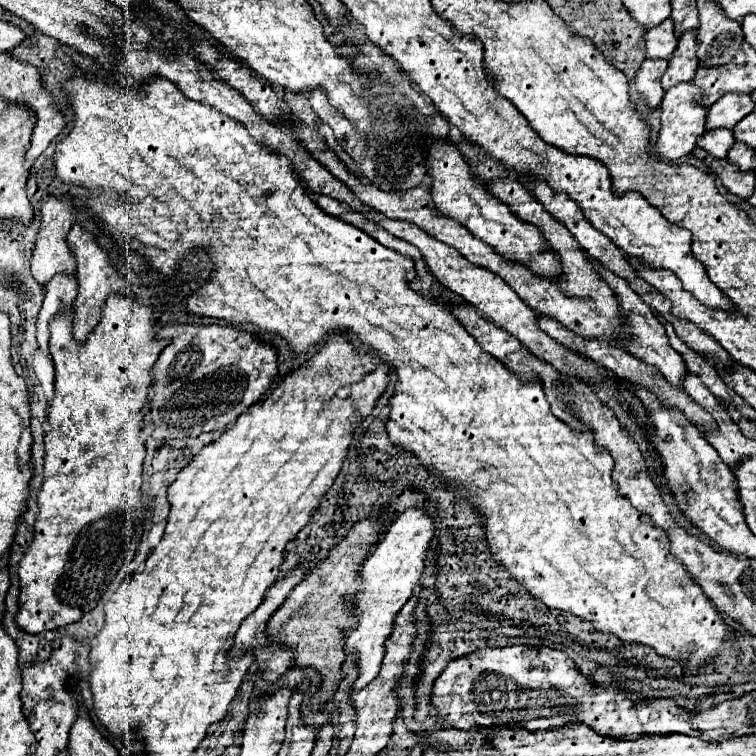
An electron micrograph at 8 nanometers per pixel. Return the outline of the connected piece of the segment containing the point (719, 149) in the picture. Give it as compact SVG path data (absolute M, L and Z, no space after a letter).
M714 128L714 130L708 130L700 140L698 140L698 148L710 152L712 156L716 158L726 158L730 146L736 142L734 138L734 132L732 130L726 130L726 128Z

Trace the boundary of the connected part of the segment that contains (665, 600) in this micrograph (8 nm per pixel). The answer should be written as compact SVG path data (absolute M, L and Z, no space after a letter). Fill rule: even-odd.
M76 76L76 78L66 82L64 88L72 98L72 112L76 118L74 118L72 132L62 142L58 142L58 146L56 146L54 164L56 164L56 176L62 182L70 182L70 184L84 186L84 188L92 190L92 198L88 202L92 216L104 228L106 234L114 236L120 244L128 242L128 246L130 246L128 256L126 256L128 266L140 276L140 280L144 284L150 284L150 280L154 280L154 276L172 276L176 272L180 260L184 260L190 252L196 252L198 248L208 246L206 252L214 258L214 274L198 292L194 292L188 298L186 304L188 304L190 312L228 320L232 324L254 324L260 330L278 332L280 336L286 338L286 342L290 344L290 348L296 354L306 352L308 348L316 346L320 342L320 338L324 338L328 332L332 332L332 334L334 332L348 332L348 336L354 334L360 344L364 344L366 348L370 348L374 352L380 352L380 356L386 358L396 368L396 374L398 374L396 392L390 398L390 418L386 422L390 440L394 444L400 444L408 452L414 452L426 468L430 468L436 476L454 484L454 492L460 492L468 502L476 504L478 512L484 514L484 520L486 520L484 530L486 530L486 538L488 538L494 560L504 564L506 570L516 580L520 580L534 598L542 600L548 608L572 612L578 618L590 620L598 632L614 634L626 642L646 644L662 656L680 660L690 670L700 668L704 662L710 662L714 658L716 650L724 642L728 642L728 638L730 638L728 636L730 634L728 624L720 618L718 610L704 596L700 586L696 582L692 582L688 572L682 568L680 560L676 560L668 552L666 532L652 526L652 520L648 516L638 512L630 504L630 500L626 500L618 494L618 488L612 482L612 466L614 466L612 456L610 456L610 452L600 452L596 448L594 434L590 430L586 430L586 432L572 430L562 420L554 418L540 382L522 384L520 378L514 376L512 372L508 372L508 368L502 362L498 362L496 358L486 354L476 344L476 340L456 322L456 318L448 306L444 306L436 300L424 298L418 292L410 290L408 280L412 282L416 276L412 258L402 256L390 248L384 248L382 244L372 240L368 234L360 232L358 228L322 212L316 206L316 202L312 200L312 194L308 192L308 188L304 188L300 176L296 176L296 172L292 172L292 162L280 154L270 152L270 148L264 148L264 144L260 144L260 140L252 140L248 130L238 120L224 116L216 108L208 108L208 106L198 104L194 100L186 100L186 96L182 92L178 92L176 84L172 84L164 78L154 78L150 84L142 86L142 92L134 90L132 96L124 94L124 88L118 82L124 82L124 76L116 76L114 86L108 86L108 80L100 78L100 76L98 78Z

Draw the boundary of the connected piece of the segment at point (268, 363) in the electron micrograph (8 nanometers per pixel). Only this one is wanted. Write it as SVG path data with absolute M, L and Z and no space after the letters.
M176 324L164 326L158 332L160 338L168 336L170 344L162 350L152 374L154 374L154 438L172 440L198 436L202 432L224 430L232 424L240 414L248 412L248 408L260 400L260 396L270 388L274 378L278 376L278 352L274 346L258 340L246 330L238 330L232 326L218 324Z

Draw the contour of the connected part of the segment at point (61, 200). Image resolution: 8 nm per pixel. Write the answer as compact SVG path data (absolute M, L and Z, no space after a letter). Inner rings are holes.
M44 196L44 200L40 202L40 210L42 210L42 222L40 222L36 246L32 250L32 276L36 278L38 284L46 286L54 274L76 272L76 258L72 256L72 250L68 248L68 242L66 242L66 236L74 224L76 208L68 204L64 196Z

